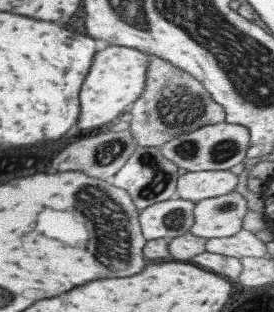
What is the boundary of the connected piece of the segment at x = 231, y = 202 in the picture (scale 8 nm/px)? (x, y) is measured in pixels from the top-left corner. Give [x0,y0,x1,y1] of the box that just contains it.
[190,190,247,237]

